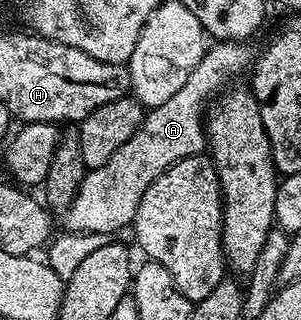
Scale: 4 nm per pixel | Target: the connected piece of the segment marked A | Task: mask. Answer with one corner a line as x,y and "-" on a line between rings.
220,40
212,45
205,49
202,60
198,60
194,72
190,72
190,76
186,76
186,84
182,86
181,91
174,92
174,96
170,96
170,100
166,100
166,104
151,107
145,113
138,132
134,132
134,136
130,136
130,140
126,140
126,144
122,144
122,148
118,148
118,152
114,152
114,156
110,156
110,160
106,160
106,164
102,164
97,170
88,170
85,173
72,202
63,211
63,229
65,231
104,233
112,236
115,235
115,230
120,230
123,226
131,227
136,221
138,204
142,200
143,194
146,193
146,188
150,188
150,184
154,184
154,180
158,180
158,176
166,173
178,160
199,154
205,149
206,107
217,97
218,91
221,89
219,86
231,74
240,74
244,69
247,71
254,62
254,54
247,50
247,45
244,42

